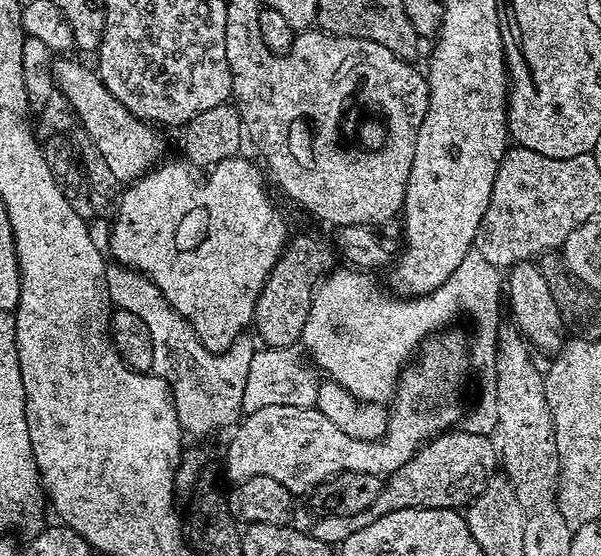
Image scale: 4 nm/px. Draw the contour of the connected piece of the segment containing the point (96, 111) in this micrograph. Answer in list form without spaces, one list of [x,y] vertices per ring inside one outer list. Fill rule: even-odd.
[[[60,57],[55,60],[53,82],[57,90],[69,102],[75,118],[79,124],[81,121],[84,127],[83,132],[93,139],[117,182],[130,183],[136,180],[163,158],[166,143],[158,133],[160,131],[151,122],[142,121],[124,104],[118,102],[118,99],[106,90],[99,74],[93,68],[91,70],[84,67],[70,58]]]

